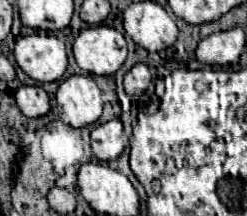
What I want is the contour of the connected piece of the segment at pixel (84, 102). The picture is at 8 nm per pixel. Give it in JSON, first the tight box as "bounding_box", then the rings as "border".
{"bounding_box":[57,75,103,129],"border":[[[85,75],[65,79],[57,91],[57,103],[61,107],[61,121],[77,129],[95,123],[103,111],[101,89]]]}

